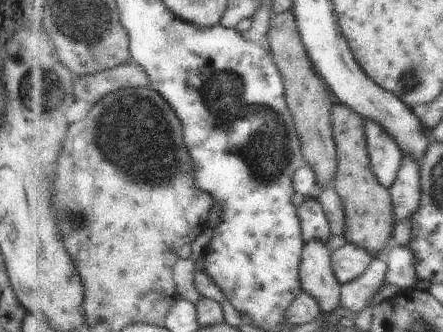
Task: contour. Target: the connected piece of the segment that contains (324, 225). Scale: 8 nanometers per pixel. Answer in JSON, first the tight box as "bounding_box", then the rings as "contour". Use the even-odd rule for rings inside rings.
{"bounding_box":[299,197,334,243],"contour":[[[307,197],[299,207],[299,216],[303,220],[303,236],[305,242],[322,240],[328,243],[334,234],[332,226],[324,209],[324,204],[318,197]]]}

